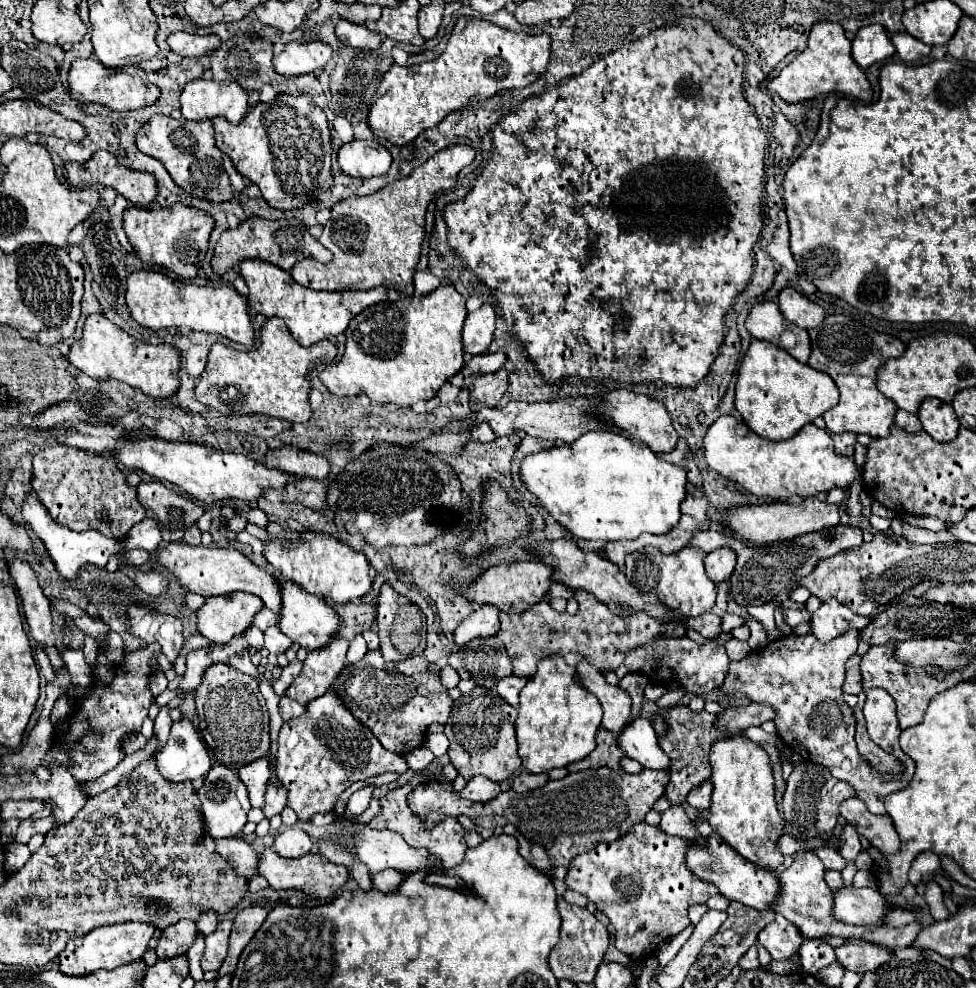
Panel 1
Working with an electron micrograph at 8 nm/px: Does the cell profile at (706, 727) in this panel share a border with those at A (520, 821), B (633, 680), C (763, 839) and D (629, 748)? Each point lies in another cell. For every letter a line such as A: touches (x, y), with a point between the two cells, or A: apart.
A: touches (667, 782)
B: apart
C: touches (709, 754)
D: touches (664, 751)

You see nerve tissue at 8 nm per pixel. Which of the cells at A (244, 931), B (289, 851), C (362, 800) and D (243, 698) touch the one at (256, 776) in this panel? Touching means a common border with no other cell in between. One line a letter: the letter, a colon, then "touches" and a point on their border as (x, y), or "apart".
A: apart
B: apart
C: apart
D: touches (251, 762)

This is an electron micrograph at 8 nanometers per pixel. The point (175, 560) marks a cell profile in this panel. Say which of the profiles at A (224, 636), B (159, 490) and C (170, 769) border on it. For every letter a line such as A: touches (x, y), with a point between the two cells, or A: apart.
A: touches (240, 592)
B: touches (172, 542)
C: apart

